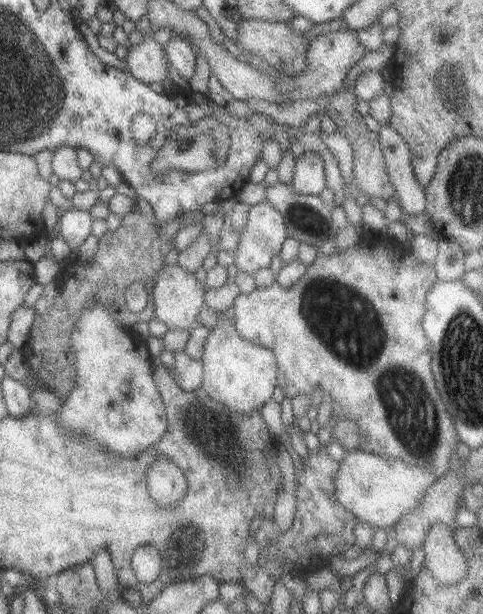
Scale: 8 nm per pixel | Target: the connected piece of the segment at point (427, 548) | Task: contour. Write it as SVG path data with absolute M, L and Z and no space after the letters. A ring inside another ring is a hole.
M436 523L427 530L423 543L422 565L437 585L451 585L463 579L467 562L453 539L451 529Z

